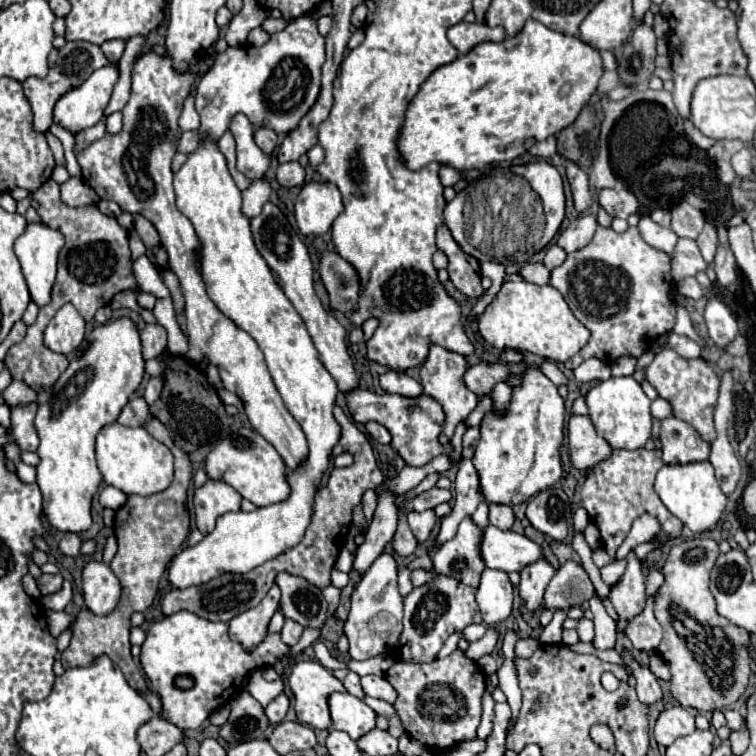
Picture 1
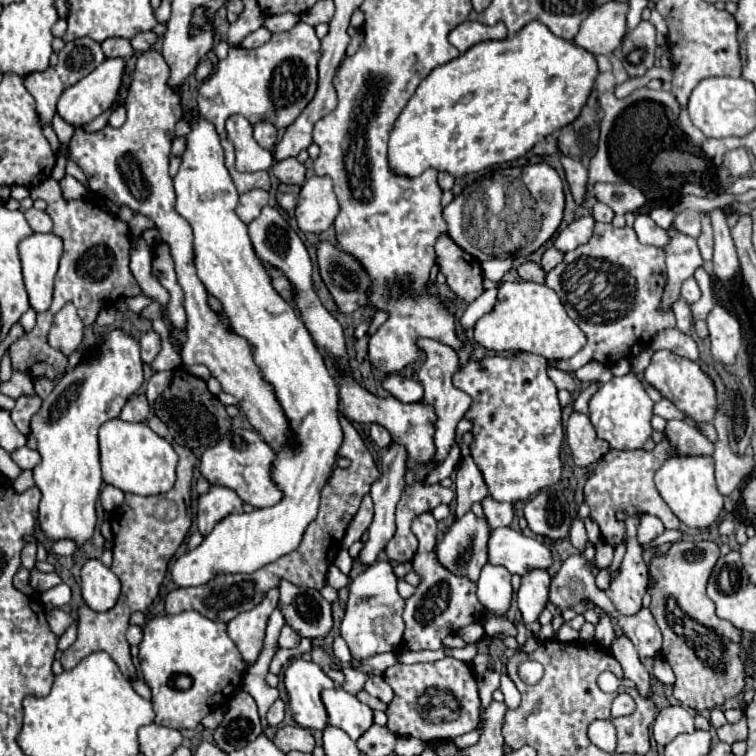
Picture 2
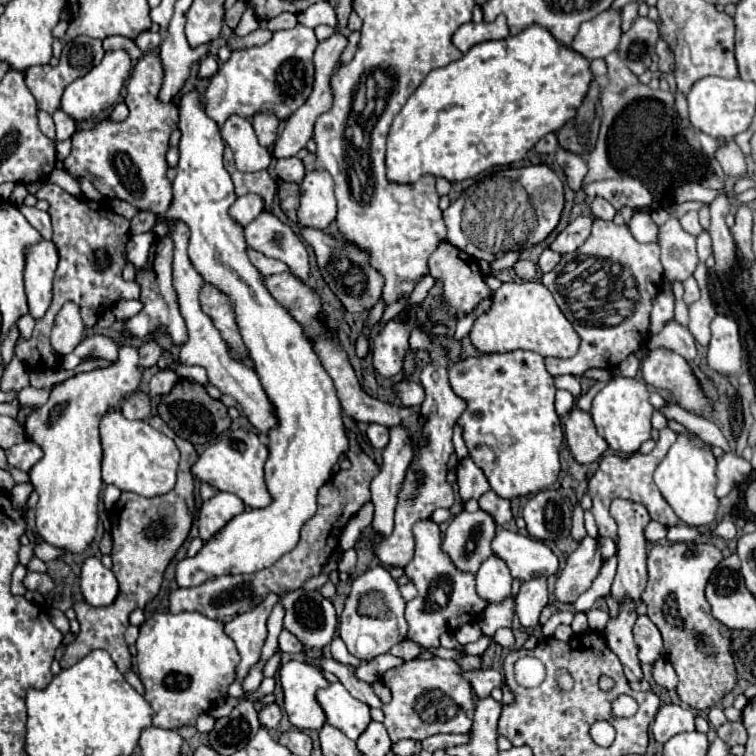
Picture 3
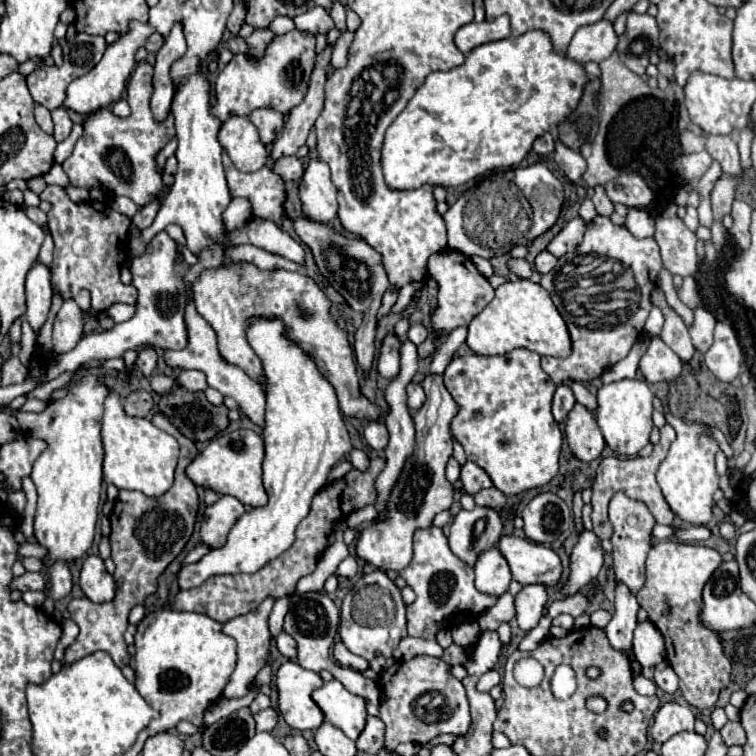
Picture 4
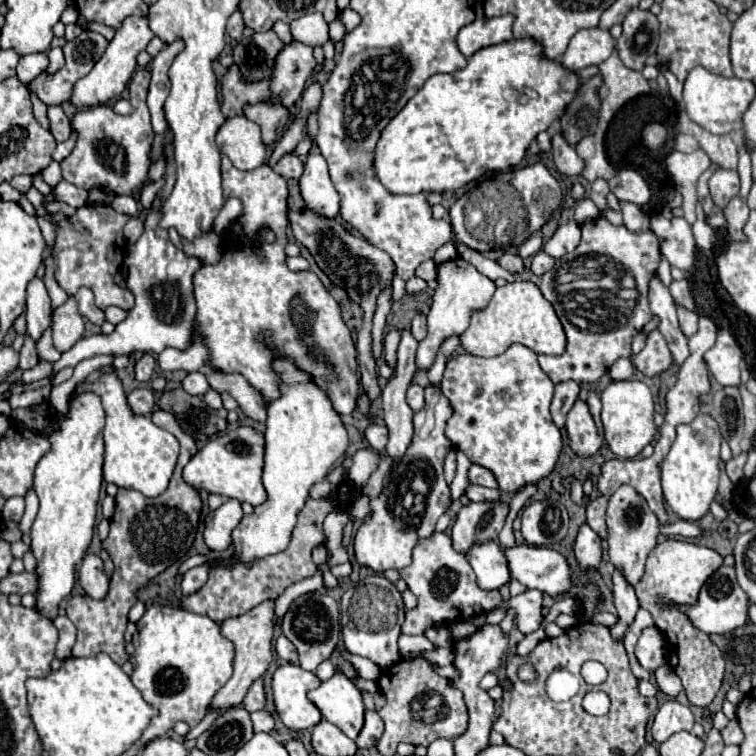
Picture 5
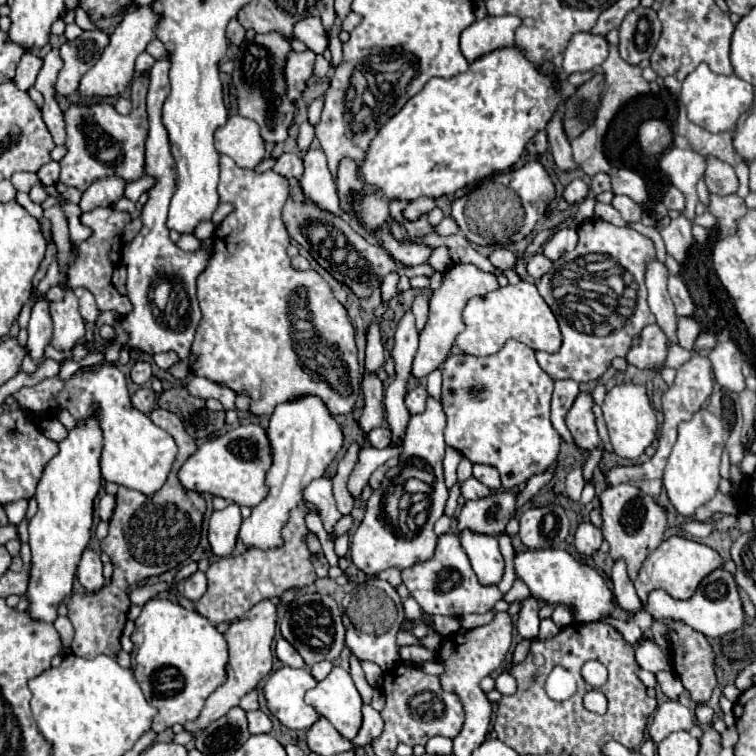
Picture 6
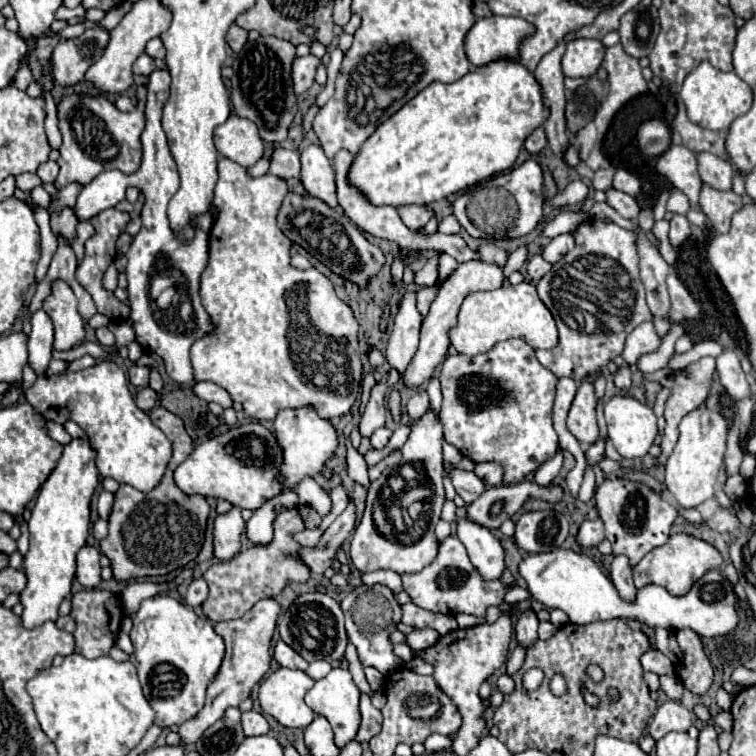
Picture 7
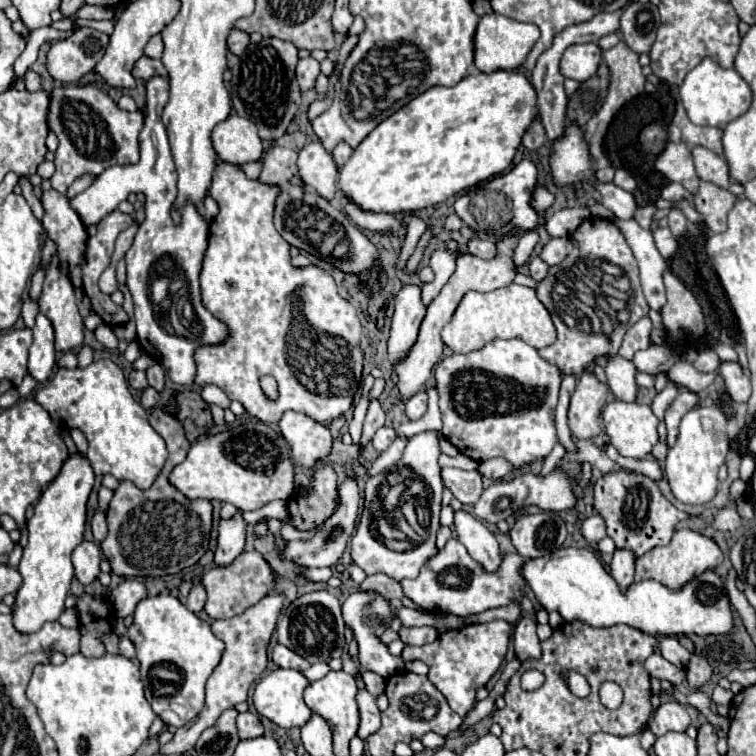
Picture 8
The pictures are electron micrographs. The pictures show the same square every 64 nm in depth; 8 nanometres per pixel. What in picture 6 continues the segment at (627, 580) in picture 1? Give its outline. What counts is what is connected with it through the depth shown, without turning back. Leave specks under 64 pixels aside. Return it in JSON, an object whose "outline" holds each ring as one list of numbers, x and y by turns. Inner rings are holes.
{"outline":[[618,484,606,488,600,494,600,506,604,518,602,532,604,540,610,544,610,556,614,560,624,560,628,566,628,576,630,580,634,580,650,550,658,548,660,542,664,540,664,532,668,528,666,512,648,494,644,494,640,488,632,484]]}

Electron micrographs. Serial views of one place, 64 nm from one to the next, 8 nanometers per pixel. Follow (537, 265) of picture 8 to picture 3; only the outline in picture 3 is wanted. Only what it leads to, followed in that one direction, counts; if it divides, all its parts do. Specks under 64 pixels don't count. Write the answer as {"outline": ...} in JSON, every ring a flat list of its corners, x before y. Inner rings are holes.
{"outline":[[546,248,544,252,542,252,542,256,540,256,540,260,538,260,538,268,542,270,542,272,550,272,558,262,560,262,560,254,558,252,554,252,554,250,550,250,550,248]]}

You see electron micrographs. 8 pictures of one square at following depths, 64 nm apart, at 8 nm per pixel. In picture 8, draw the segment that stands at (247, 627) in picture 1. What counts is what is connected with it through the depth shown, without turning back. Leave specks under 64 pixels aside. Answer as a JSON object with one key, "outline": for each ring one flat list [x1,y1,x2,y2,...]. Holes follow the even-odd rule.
{"outline":[[268,594,258,604,248,608,244,614,234,616,230,620,214,620,212,622,212,632,226,644,226,650,222,654,220,664,216,666,216,670,212,672,212,676,206,682,204,710,194,720,190,720,182,728,178,728,178,732,174,734,174,738,168,744,160,746,162,754,186,754,188,750,194,748,200,734,206,728,210,728,212,724,216,724,216,720,220,718,220,714,226,708,232,708,238,702,244,702,248,698,248,690,250,690,252,682,256,682,268,666,268,654,266,654,268,642,272,638,278,614,282,610,282,600,284,598,278,594]]}

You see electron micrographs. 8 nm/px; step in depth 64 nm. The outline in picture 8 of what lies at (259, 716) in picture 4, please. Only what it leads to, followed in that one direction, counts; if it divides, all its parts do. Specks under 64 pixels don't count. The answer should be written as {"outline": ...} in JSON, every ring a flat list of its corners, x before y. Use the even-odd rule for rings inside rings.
{"outline":[[244,712,238,716,238,732,240,738,258,738,264,734,264,726,258,718,258,714,252,712]]}

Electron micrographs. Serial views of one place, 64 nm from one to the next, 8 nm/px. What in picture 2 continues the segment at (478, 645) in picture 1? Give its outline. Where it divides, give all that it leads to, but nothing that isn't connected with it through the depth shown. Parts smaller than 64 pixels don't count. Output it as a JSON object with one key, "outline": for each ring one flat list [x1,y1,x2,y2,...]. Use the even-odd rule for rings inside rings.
{"outline":[[466,644,462,650,456,650,456,648,452,648,452,650,448,650,446,654,452,654,454,658,458,658,458,660,464,660,464,662,472,662,472,658,478,654,478,646,476,646,476,644]]}

